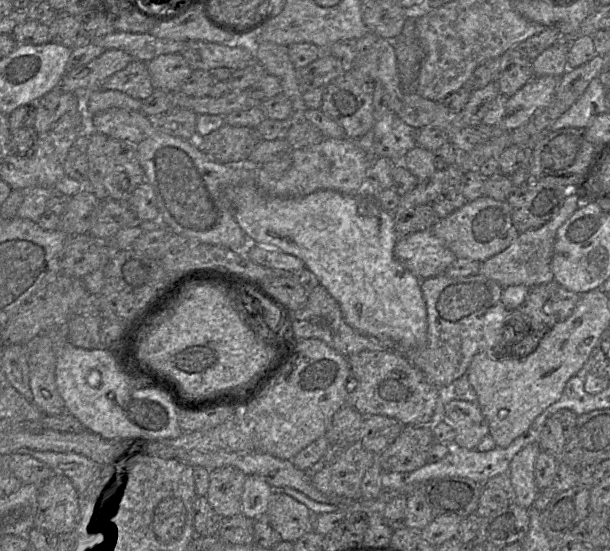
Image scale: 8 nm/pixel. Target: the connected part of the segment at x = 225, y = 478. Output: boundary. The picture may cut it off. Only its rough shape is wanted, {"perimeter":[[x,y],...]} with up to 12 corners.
{"perimeter":[[210,471],[206,500],[222,520],[241,513],[246,475]]}

